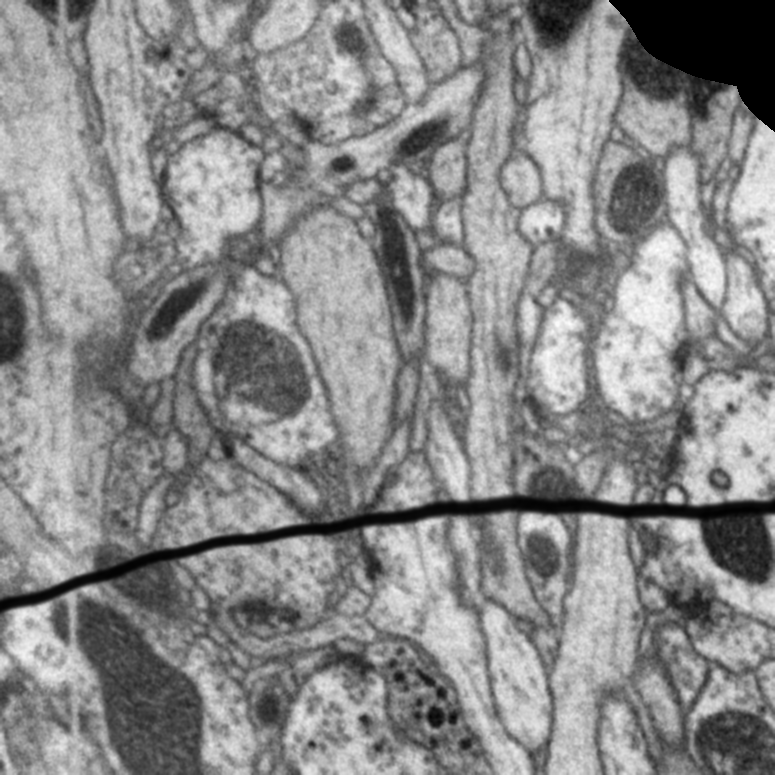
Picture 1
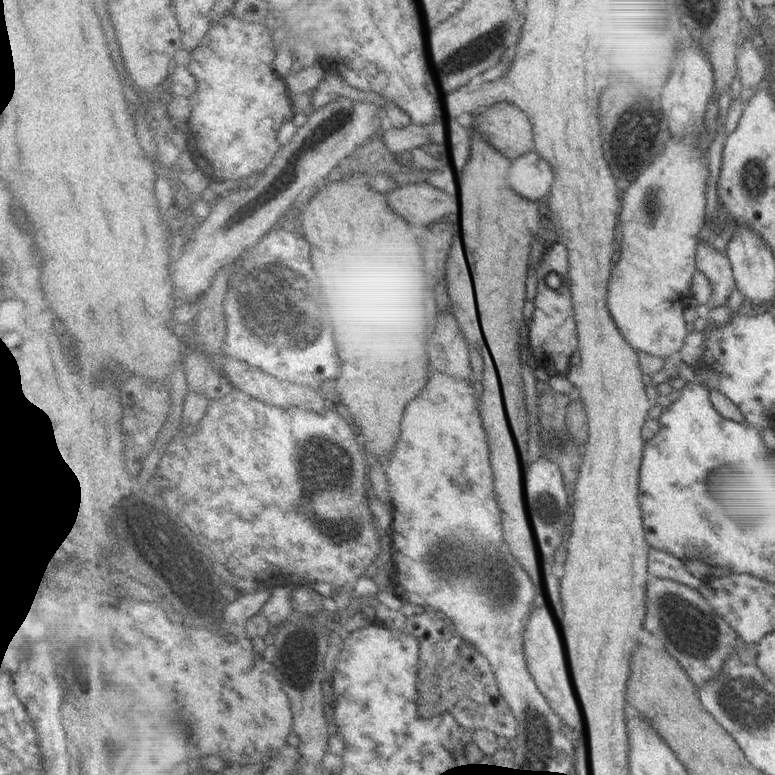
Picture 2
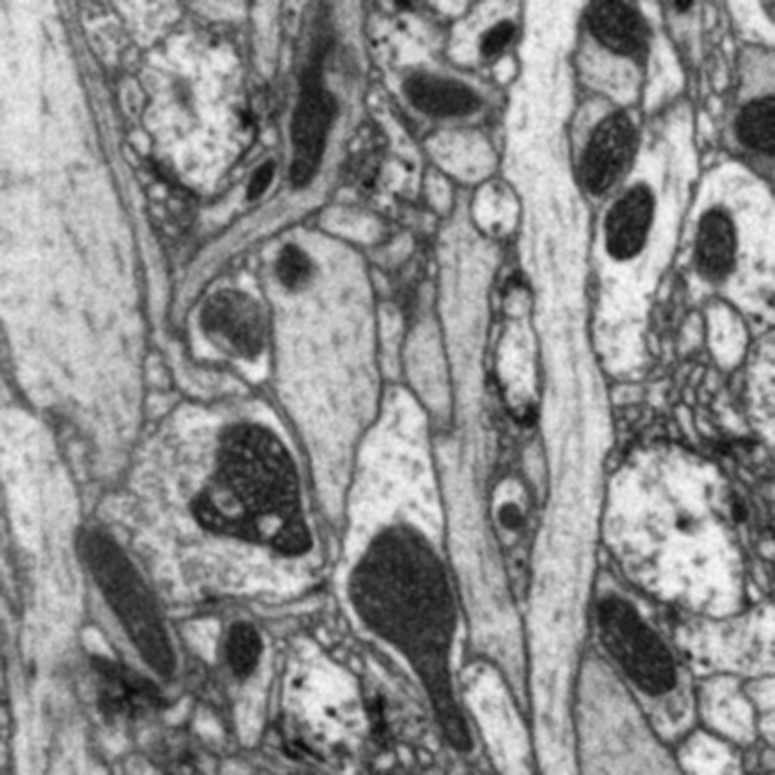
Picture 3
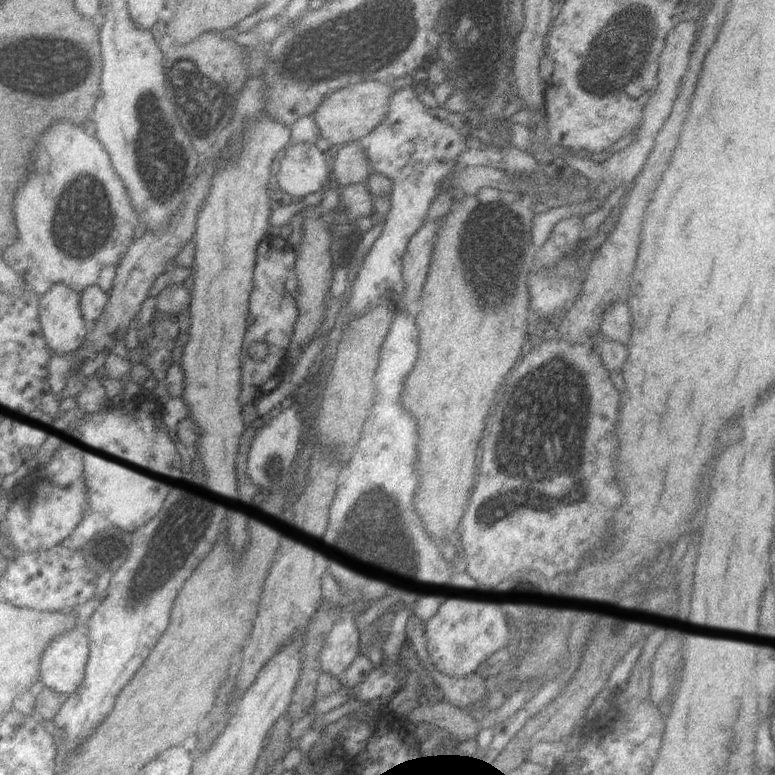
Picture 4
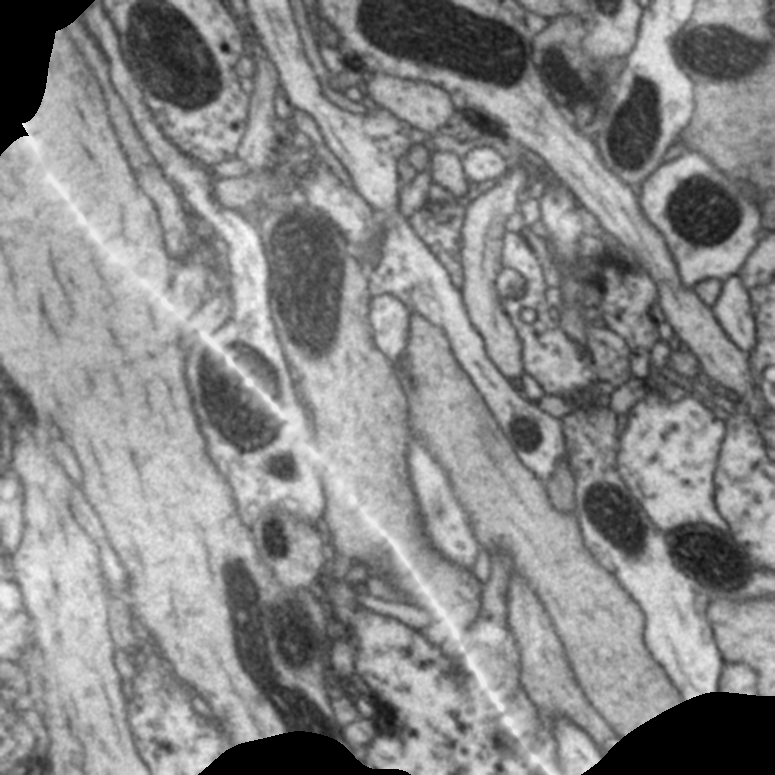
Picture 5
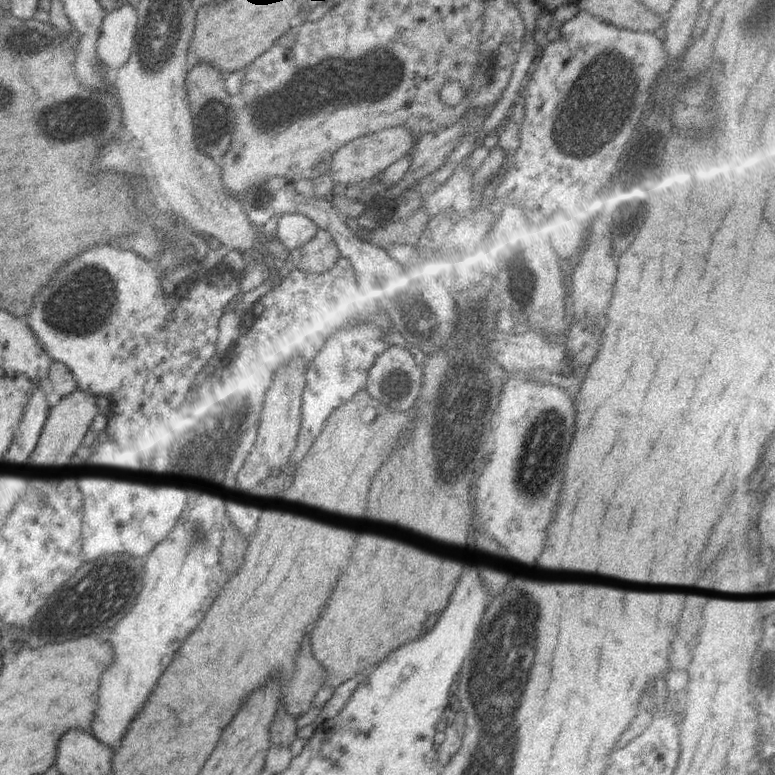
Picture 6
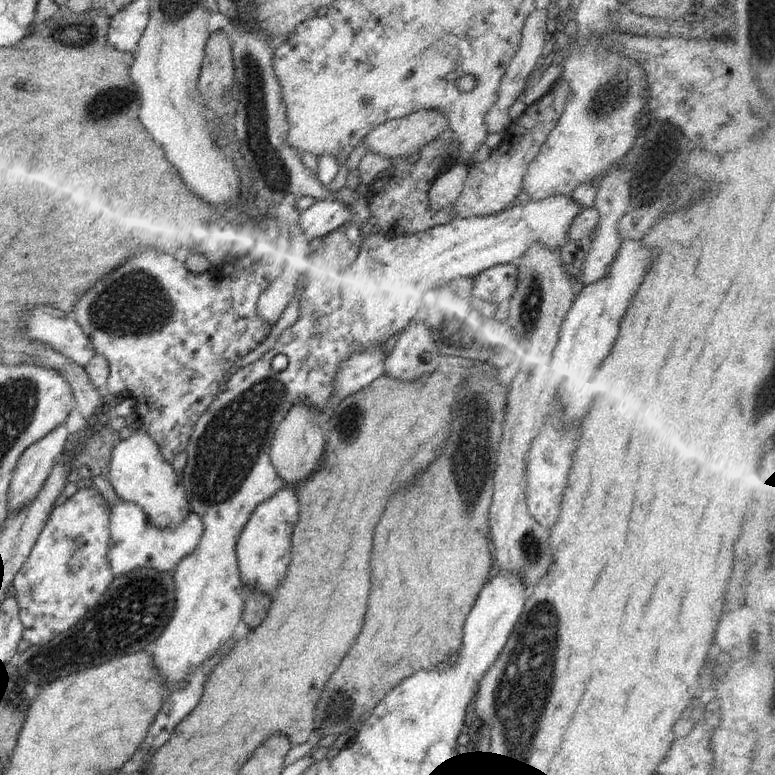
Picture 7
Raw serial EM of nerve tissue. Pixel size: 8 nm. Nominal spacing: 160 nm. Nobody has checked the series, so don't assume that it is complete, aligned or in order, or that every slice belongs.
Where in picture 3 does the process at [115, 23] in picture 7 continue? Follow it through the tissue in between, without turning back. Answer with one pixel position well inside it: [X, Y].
[664, 79]

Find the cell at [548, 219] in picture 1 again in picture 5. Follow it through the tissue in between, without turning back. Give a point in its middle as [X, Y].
[481, 165]

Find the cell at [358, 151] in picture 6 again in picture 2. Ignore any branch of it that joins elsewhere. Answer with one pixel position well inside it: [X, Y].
[505, 128]

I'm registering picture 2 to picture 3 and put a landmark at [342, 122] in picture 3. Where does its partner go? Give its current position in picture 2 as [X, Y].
[389, 98]

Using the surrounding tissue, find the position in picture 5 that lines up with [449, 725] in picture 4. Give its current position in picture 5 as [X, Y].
[353, 727]

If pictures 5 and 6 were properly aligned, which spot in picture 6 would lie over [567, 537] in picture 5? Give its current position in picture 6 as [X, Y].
[231, 575]

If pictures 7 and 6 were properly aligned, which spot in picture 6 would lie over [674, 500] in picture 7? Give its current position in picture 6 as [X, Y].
[652, 510]

